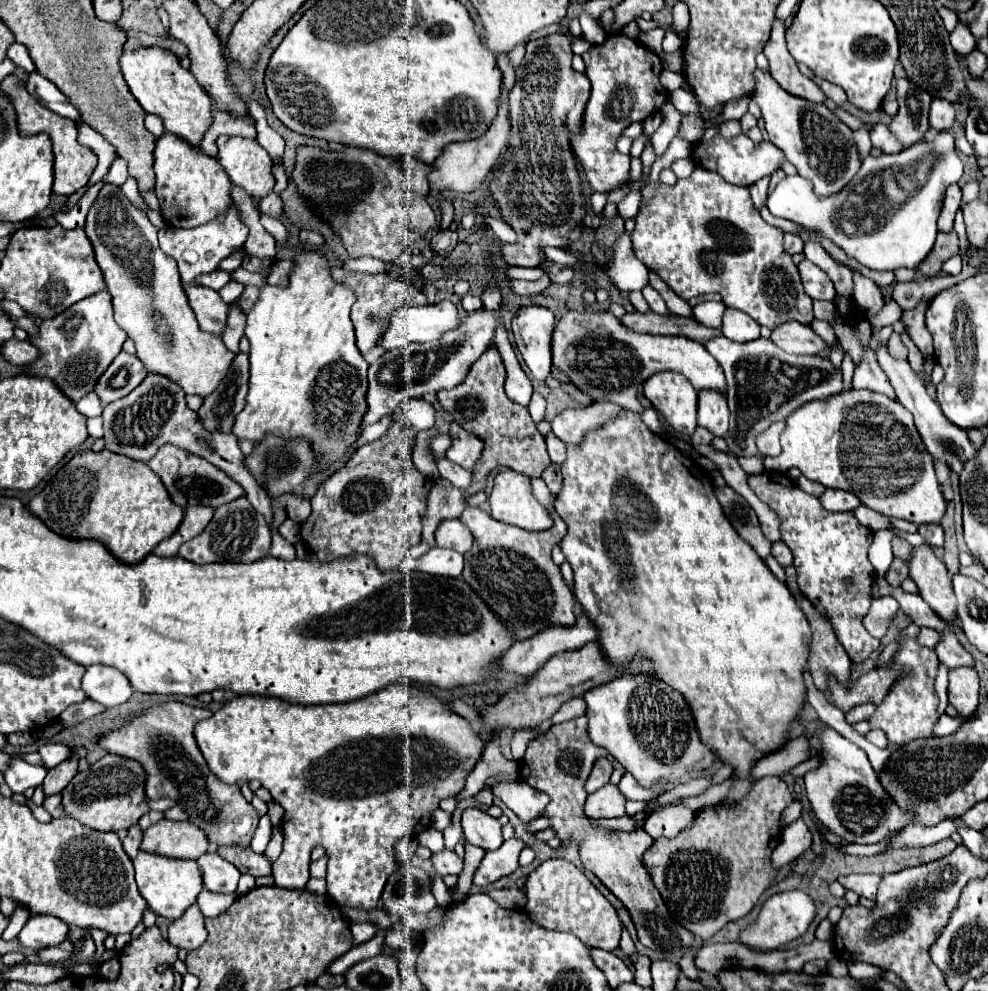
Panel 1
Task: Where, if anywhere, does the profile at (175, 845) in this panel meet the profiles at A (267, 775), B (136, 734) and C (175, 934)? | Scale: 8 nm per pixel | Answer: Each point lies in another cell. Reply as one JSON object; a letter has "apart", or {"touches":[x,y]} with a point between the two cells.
{"A":"apart","B":{"touches":[203,830]},"C":"apart"}

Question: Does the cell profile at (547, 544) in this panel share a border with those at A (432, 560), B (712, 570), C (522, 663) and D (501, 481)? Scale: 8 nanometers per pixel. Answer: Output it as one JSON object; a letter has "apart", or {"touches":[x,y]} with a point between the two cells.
{"A":{"touches":[463,565]},"B":{"touches":[564,523]},"C":{"touches":[546,629]},"D":{"touches":[521,527]}}

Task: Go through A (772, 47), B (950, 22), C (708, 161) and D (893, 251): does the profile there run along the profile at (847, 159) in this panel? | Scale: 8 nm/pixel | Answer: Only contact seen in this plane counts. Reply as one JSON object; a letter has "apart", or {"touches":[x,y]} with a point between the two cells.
{"A":{"touches":[792,94]},"B":"apart","C":{"touches":[778,148]},"D":{"touches":[833,193]}}

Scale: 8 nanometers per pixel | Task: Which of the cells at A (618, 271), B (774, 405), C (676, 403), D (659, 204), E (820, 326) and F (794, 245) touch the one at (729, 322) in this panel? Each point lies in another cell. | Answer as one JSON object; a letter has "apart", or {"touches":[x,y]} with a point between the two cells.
{"A":"apart","B":{"touches":[739,341]},"C":"apart","D":{"touches":[745,313]},"E":"apart","F":"apart"}

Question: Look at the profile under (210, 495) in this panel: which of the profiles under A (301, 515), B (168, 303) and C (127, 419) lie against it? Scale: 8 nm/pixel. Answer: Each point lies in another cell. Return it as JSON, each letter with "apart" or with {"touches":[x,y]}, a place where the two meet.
{"A":"apart","B":"apart","C":{"touches":[204,459]}}

